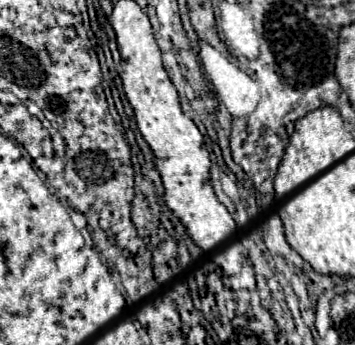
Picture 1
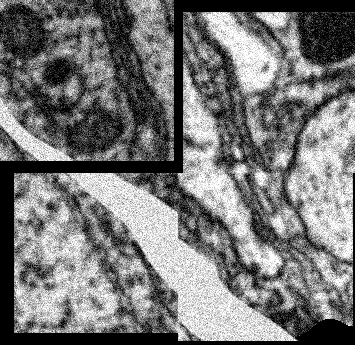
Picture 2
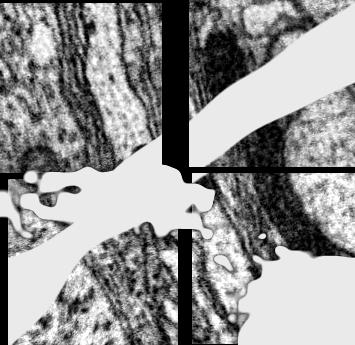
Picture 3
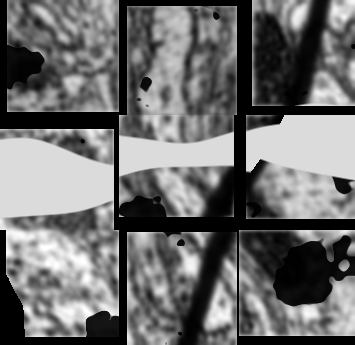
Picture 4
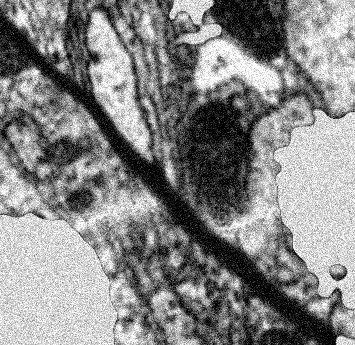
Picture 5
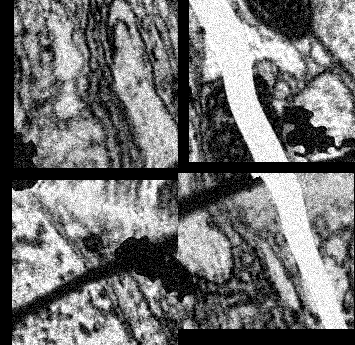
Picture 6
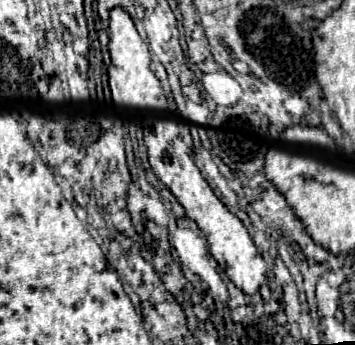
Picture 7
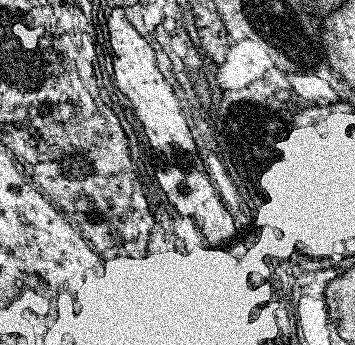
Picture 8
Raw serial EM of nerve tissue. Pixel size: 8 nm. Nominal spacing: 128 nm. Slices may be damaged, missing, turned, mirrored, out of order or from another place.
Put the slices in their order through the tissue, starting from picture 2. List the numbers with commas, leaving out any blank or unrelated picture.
2, 1, 7, 8, 5, 6, 3, 4

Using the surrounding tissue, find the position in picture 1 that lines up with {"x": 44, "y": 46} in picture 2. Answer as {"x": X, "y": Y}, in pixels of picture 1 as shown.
{"x": 43, "y": 77}

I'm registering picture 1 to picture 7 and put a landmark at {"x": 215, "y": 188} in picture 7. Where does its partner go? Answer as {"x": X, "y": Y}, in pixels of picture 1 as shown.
{"x": 229, "y": 217}

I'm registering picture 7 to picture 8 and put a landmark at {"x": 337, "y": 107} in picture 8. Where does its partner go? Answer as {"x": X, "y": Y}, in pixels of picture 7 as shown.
{"x": 311, "y": 130}

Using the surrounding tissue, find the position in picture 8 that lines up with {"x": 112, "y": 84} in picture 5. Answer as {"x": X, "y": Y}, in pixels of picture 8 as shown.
{"x": 138, "y": 77}

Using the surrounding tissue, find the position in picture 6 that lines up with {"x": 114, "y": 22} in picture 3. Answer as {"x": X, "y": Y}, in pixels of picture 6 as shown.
{"x": 139, "y": 45}

